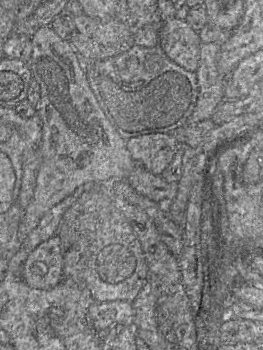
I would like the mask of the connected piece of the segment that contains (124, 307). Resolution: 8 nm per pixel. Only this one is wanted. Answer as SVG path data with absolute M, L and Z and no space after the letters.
M125 300L94 301L88 308L88 320L95 330L102 330L113 323L133 326L133 305Z

